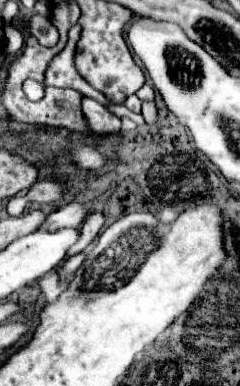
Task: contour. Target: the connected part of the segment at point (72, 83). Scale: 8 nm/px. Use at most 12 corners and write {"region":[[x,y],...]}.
{"region":[[72,26],[68,42],[46,68],[46,86],[72,88],[110,104],[74,68],[80,26]]}

